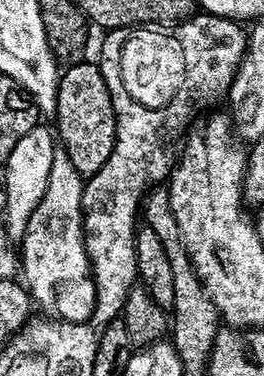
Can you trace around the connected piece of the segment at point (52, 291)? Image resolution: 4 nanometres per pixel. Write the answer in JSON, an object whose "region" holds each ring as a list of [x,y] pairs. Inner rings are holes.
{"region":[[[54,153],[51,176],[43,192],[43,200],[35,208],[29,226],[19,242],[19,270],[24,285],[34,303],[42,306],[42,311],[54,311],[69,322],[80,322],[87,302],[81,297],[91,286],[90,262],[85,246],[85,214],[81,208],[81,197],[85,190],[81,187],[83,175],[73,167],[69,155]],[[25,274],[25,278],[24,278]],[[77,310],[81,310],[80,312]]]}

